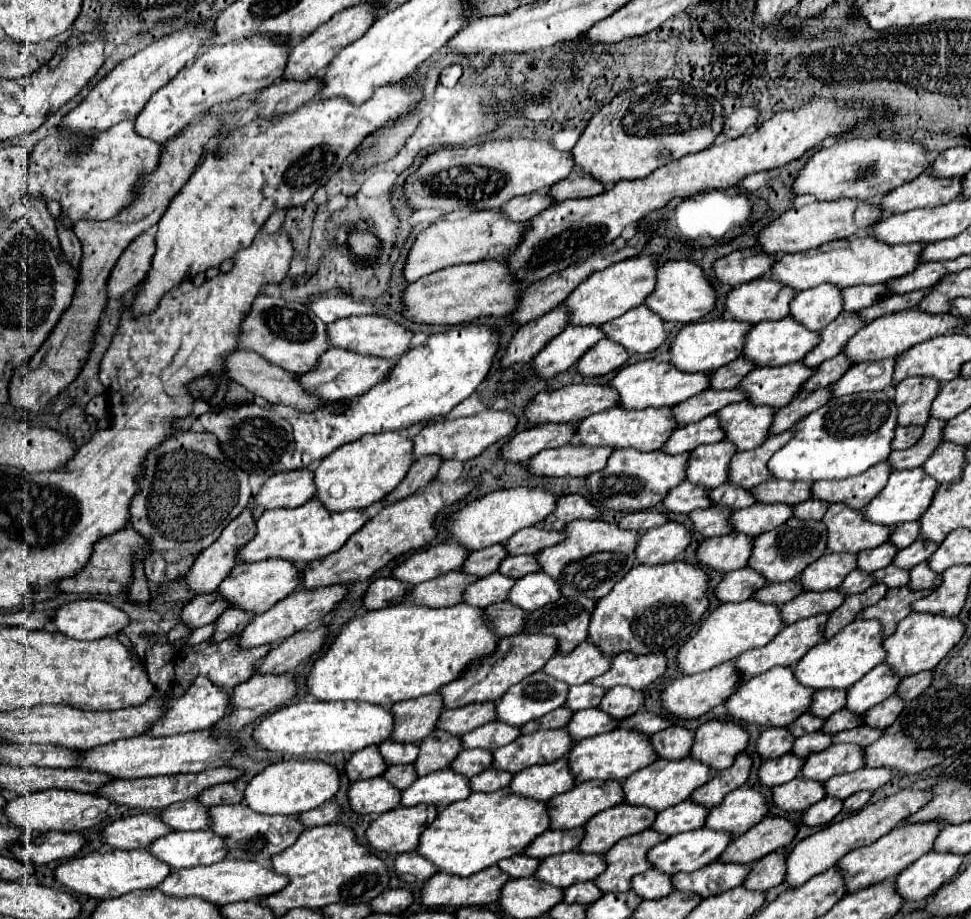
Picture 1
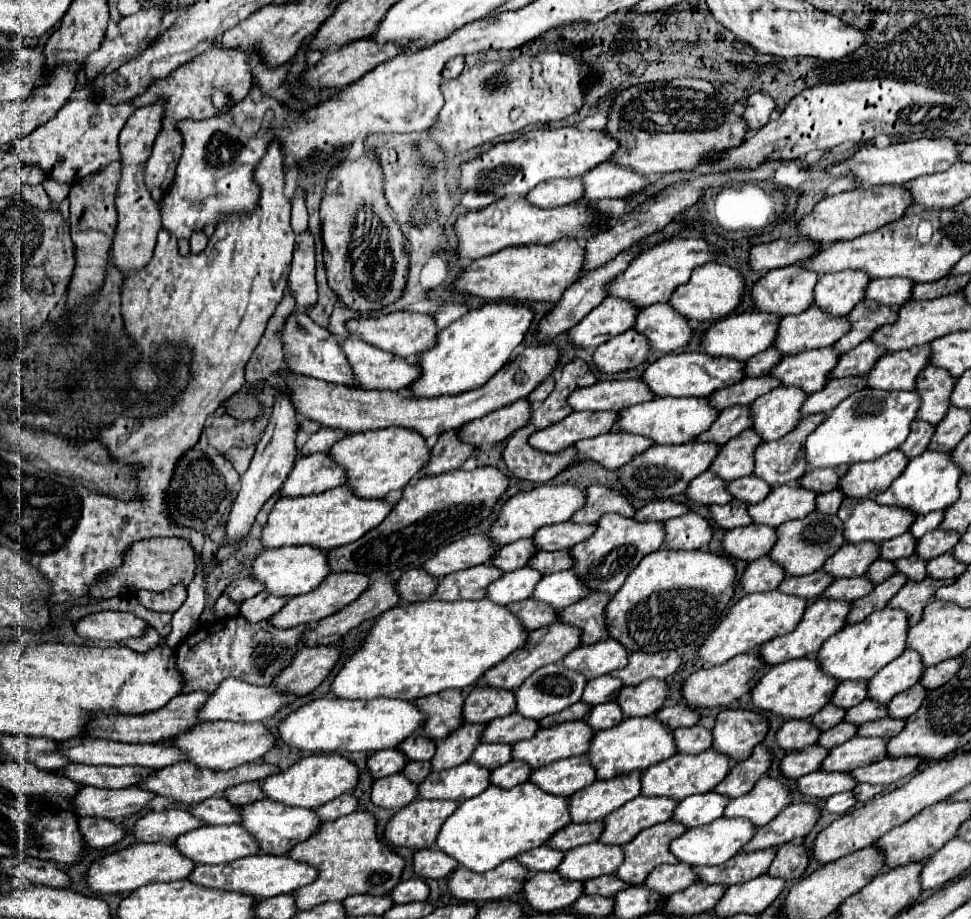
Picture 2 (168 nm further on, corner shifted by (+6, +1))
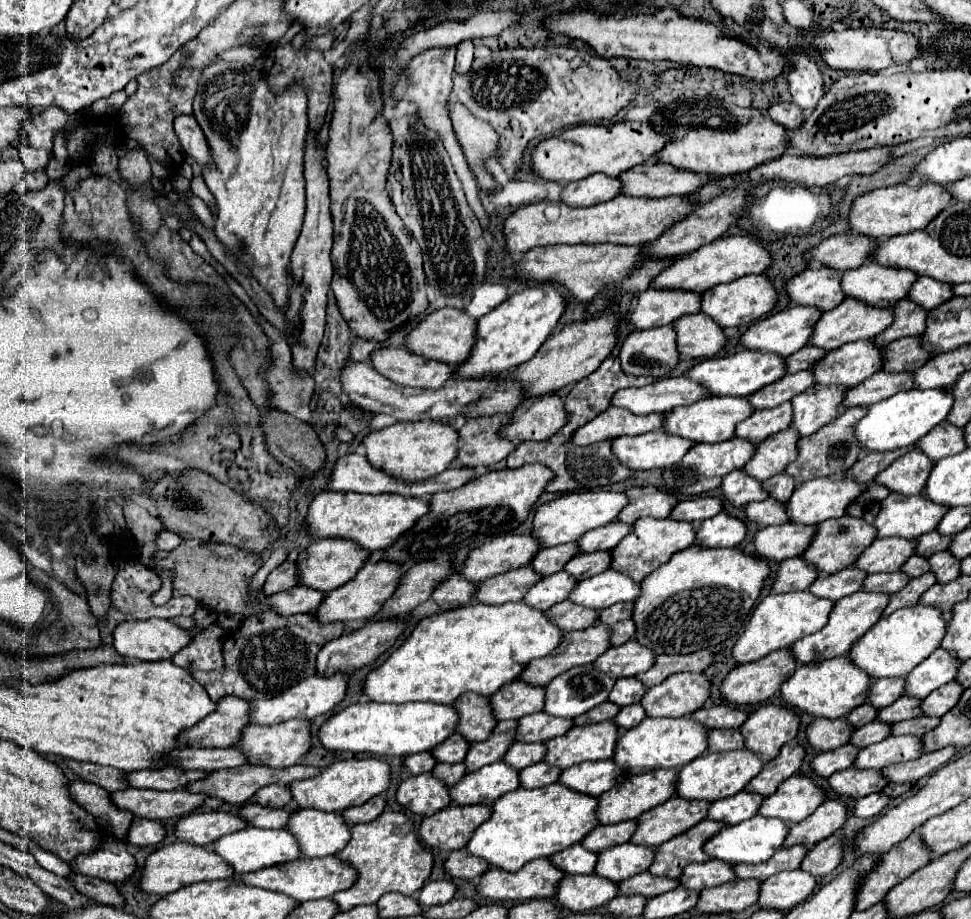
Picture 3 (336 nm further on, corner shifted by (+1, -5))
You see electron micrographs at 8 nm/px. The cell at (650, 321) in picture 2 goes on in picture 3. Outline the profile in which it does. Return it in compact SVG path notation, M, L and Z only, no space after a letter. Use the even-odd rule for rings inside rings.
M701 312L679 316L671 326L677 334L677 350L681 358L711 358L727 340L721 326Z

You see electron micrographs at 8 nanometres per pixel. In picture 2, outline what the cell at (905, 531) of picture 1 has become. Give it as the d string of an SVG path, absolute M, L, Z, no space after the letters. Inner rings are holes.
M936 510L936 512L930 512L930 514L920 514L920 516L914 520L910 532L914 534L914 538L922 538L924 534L936 530L942 520L944 520L944 510Z

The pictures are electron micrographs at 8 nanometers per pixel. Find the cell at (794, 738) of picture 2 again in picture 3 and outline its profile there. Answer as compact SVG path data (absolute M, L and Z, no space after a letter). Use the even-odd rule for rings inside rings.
M817 718L807 726L805 736L807 736L807 742L815 750L827 752L827 750L835 750L835 748L847 744L851 732L853 732L853 726L849 726L845 722L845 718L837 718L837 720Z

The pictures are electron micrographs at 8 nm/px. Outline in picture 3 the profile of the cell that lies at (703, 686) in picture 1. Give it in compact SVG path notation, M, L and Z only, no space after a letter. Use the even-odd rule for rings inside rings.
M787 648L779 650L779 652L771 652L771 656L765 656L763 660L751 662L751 664L741 664L735 666L721 682L721 696L735 706L747 706L747 704L759 704L765 702L767 698L771 698L783 680L787 680L787 676L791 676L791 672L795 672L795 660L791 660L791 652Z

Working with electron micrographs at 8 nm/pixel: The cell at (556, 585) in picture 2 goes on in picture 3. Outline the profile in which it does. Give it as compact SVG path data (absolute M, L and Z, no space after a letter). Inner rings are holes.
M607 570L577 582L567 600L599 612L617 602L631 602L637 596L639 596L639 584L635 584L631 578L615 570Z

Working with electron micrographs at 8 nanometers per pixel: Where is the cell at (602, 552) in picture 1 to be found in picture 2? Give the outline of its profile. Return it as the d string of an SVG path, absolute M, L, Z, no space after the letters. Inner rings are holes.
M604 514L598 522L598 530L586 542L580 542L570 550L574 554L576 564L574 572L596 592L606 592L614 596L618 588L624 584L626 576L640 564L640 560L660 550L664 542L666 530L664 522L638 522L634 518L626 518L622 514Z

